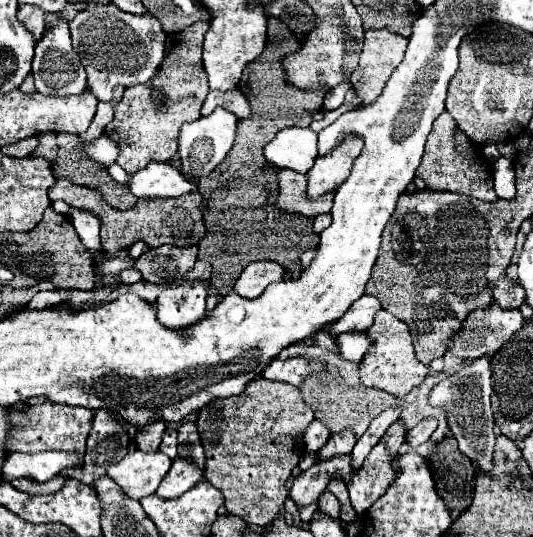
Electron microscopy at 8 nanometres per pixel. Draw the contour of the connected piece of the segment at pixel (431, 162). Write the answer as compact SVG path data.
M444 111L434 121L432 131L426 141L426 151L424 151L422 163L416 171L416 177L422 179L426 183L426 187L430 187L434 191L452 191L452 193L460 193L460 195L472 195L482 201L494 201L498 195L494 193L494 187L492 187L490 163L486 159L482 159L482 165L470 165L470 161L466 161L460 153L456 153L454 129L456 129L456 123L448 111Z

